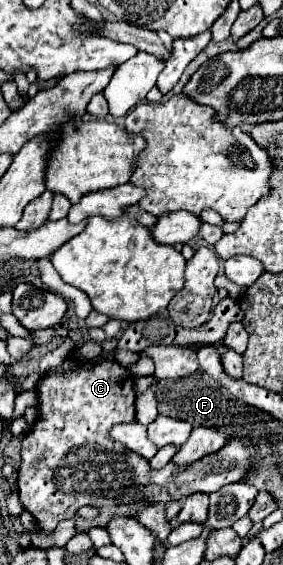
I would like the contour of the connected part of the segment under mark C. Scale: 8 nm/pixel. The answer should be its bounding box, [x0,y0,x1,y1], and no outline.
[19,360,257,534]

